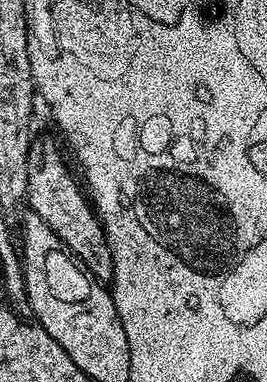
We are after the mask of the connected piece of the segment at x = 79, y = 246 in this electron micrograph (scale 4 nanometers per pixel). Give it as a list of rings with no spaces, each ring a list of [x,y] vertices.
[[[37,136],[30,147],[30,159],[28,160],[28,199],[27,208],[37,213],[58,235],[58,239],[64,244],[65,249],[84,266],[85,270],[95,280],[101,283],[111,282],[112,256],[108,246],[108,236],[104,233],[103,224],[90,202],[89,194],[85,186],[72,174],[73,166],[62,148],[61,142],[52,137]]]

